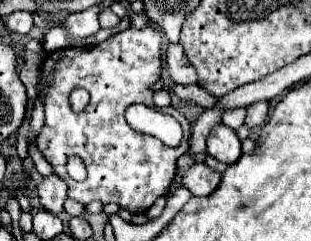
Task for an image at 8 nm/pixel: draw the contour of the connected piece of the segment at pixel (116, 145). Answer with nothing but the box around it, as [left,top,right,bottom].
[36,26,188,214]

